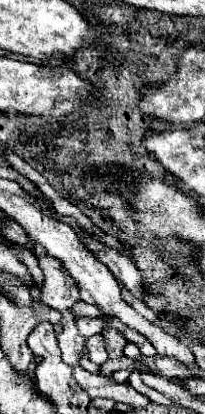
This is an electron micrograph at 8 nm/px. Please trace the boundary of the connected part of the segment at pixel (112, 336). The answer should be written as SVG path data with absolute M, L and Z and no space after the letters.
M106 327L106 329L102 331L102 337L104 337L106 351L108 351L110 359L122 359L122 357L124 357L124 347L128 345L128 339L124 337L124 333L118 331L118 329Z

